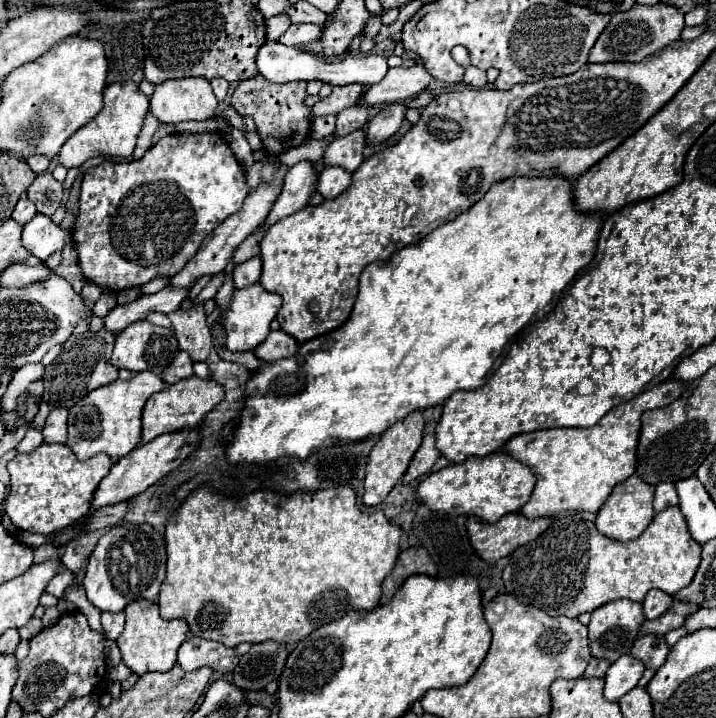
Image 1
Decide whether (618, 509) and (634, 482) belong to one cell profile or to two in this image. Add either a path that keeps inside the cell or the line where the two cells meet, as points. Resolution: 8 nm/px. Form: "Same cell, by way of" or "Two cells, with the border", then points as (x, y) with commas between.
Same cell, by way of (611, 505)

